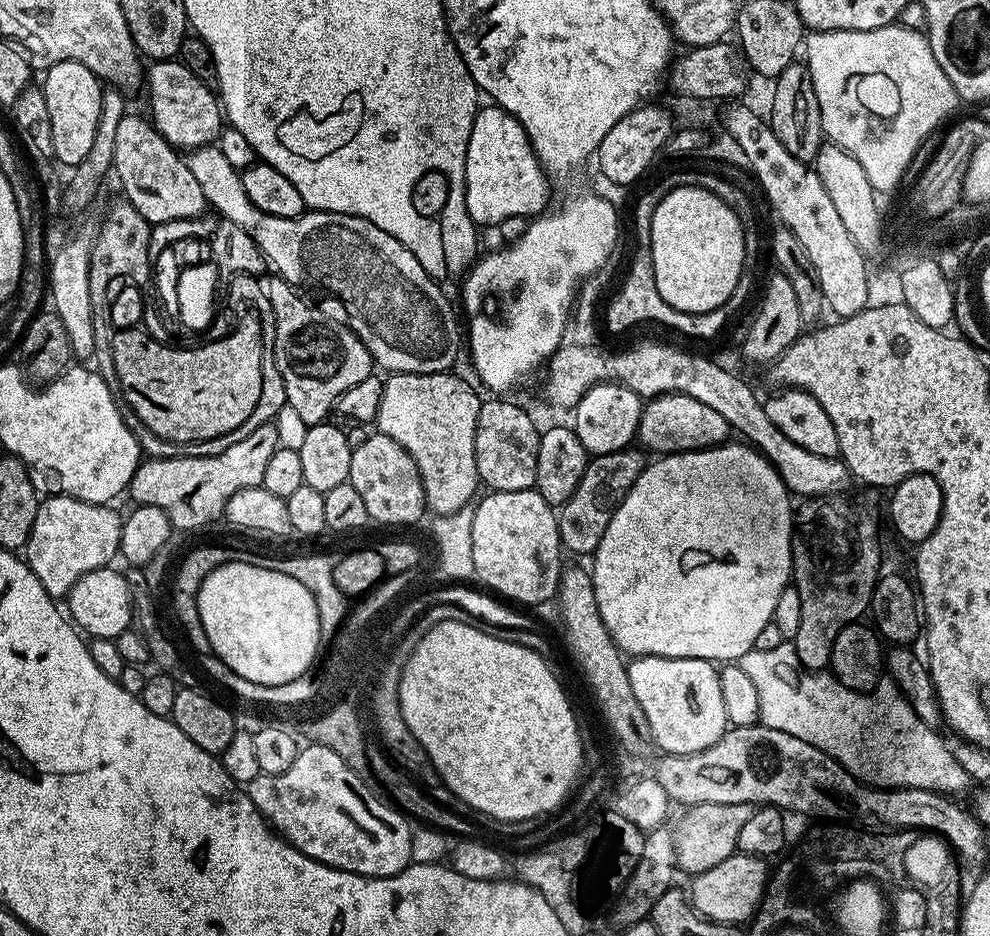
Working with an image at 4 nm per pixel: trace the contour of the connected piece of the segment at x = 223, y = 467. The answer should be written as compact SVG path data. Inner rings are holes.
M275 423L258 426L254 434L242 438L242 442L234 442L234 446L217 456L145 459L132 476L130 496L136 499L137 505L158 506L176 530L204 528L219 521L226 510L226 502L230 502L230 497L238 494L238 490L263 485L270 454L274 454L281 443L276 427Z

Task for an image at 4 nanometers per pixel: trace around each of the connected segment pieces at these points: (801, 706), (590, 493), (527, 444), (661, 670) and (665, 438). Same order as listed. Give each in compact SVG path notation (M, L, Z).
M788 642L776 650L751 648L738 663L758 689L761 724L818 746L857 780L877 788L917 788L945 794L973 787L953 745L948 745L933 725L922 722L891 679L881 679L869 693L855 692L827 671L809 672L802 667L795 647Z
M629 446L614 454L593 456L589 459L574 494L566 504L561 504L558 508L560 543L565 553L573 552L574 555L585 558L595 553L596 547L606 534L606 526L610 526L610 518L645 470L645 453L635 452L634 449L635 447Z
M488 398L480 406L476 426L476 458L479 479L493 492L513 492L536 487L540 432L536 424L508 398Z
M638 656L628 664L630 682L634 686L634 698L650 722L653 745L669 756L698 754L710 750L728 733L730 727L726 714L726 701L722 698L722 682L717 665L710 660L698 658L662 658L661 656Z
M670 392L663 396L653 396L645 403L640 422L636 425L636 436L645 444L645 449L653 448L656 454L671 454L715 448L729 439L730 429L726 418L722 418L718 410L710 410L706 402Z

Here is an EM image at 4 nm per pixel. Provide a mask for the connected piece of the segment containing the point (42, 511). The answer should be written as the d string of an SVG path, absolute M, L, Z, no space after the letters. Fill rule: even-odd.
M52 494L49 500L39 501L34 526L30 530L30 538L26 545L26 563L28 569L36 575L38 582L53 598L67 597L68 592L82 578L82 574L90 574L90 570L109 567L112 559L117 559L120 551L120 535L122 534L122 516L115 512L115 507L107 504L91 504L82 502L73 496Z

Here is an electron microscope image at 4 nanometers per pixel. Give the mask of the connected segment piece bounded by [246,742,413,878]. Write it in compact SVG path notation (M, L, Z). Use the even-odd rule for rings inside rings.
M312 742L301 747L290 770L282 770L282 774L255 776L246 785L246 791L265 821L293 848L306 854L311 860L369 878L393 876L410 863L410 834L413 825L403 811L397 810L391 803L383 804L364 784L367 783L361 776L354 774L354 770L346 766L346 762L342 762L342 758L334 754L334 750Z

